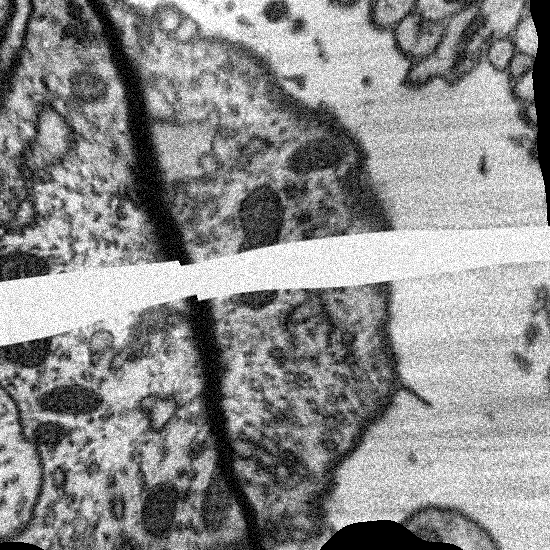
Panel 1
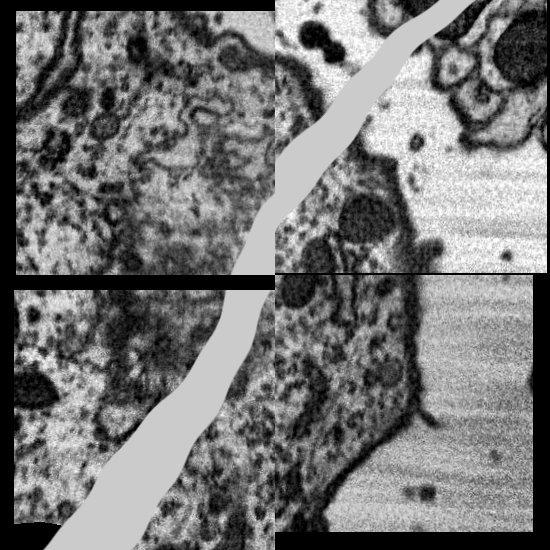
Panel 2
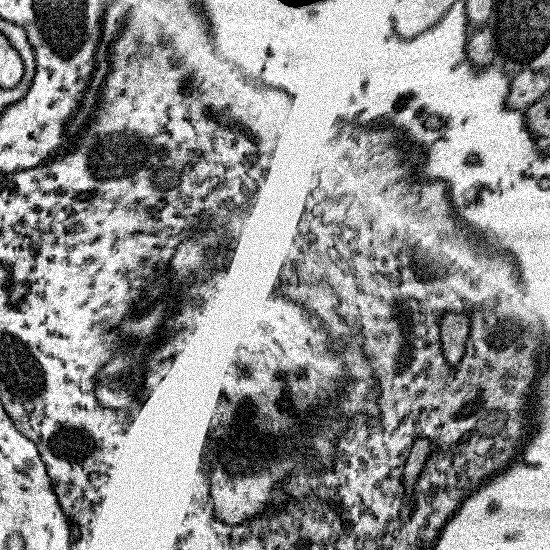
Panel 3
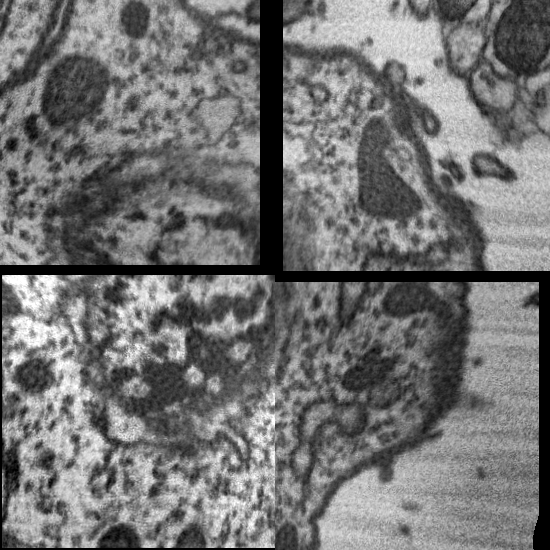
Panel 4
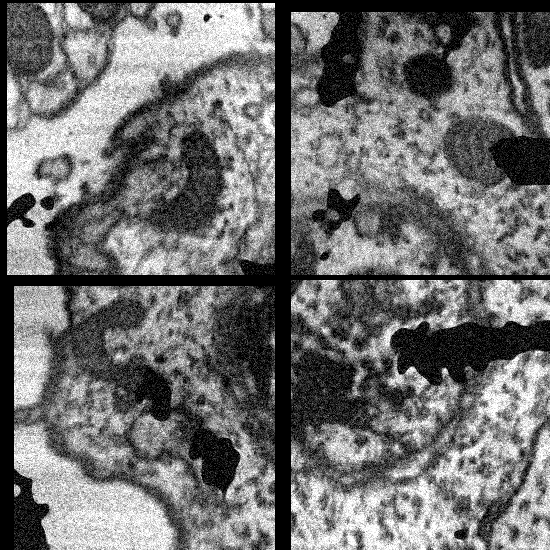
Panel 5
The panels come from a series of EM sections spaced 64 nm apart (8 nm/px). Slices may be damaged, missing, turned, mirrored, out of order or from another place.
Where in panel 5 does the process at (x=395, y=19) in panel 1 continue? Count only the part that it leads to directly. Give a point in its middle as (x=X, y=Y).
(x=87, y=53)

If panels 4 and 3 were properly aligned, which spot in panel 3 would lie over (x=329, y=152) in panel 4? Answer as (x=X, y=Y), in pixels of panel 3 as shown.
(x=367, y=228)

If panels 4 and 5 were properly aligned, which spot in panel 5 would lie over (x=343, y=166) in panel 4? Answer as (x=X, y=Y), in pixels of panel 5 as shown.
(x=236, y=192)

